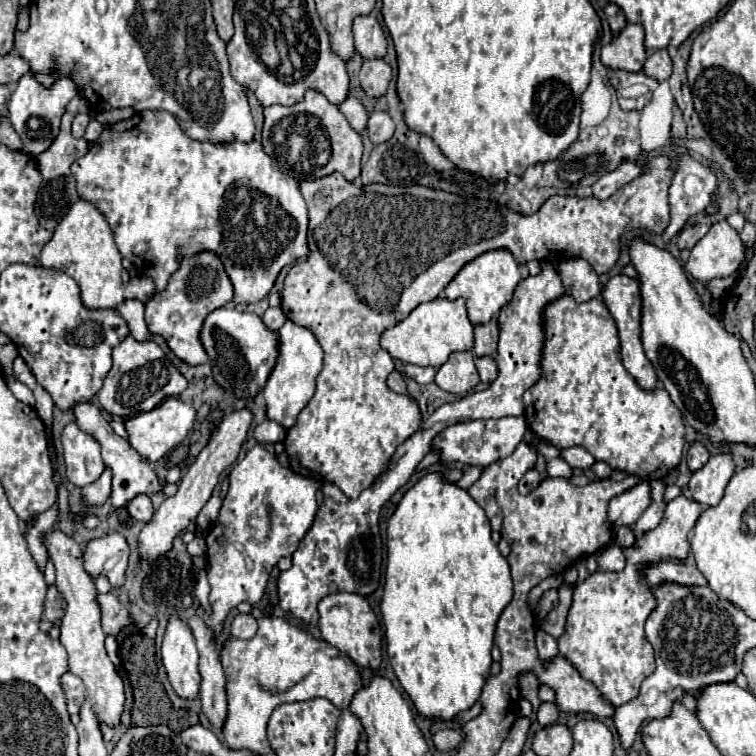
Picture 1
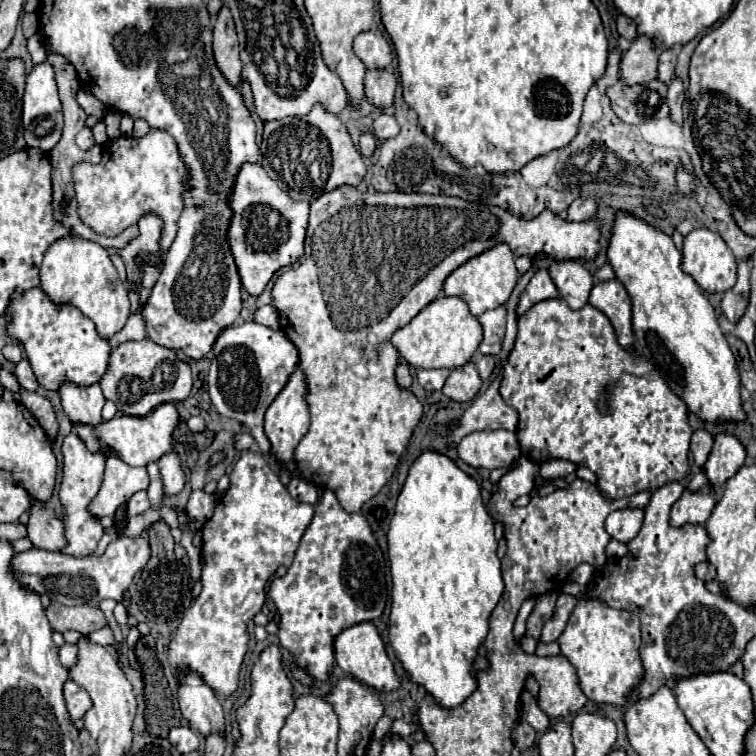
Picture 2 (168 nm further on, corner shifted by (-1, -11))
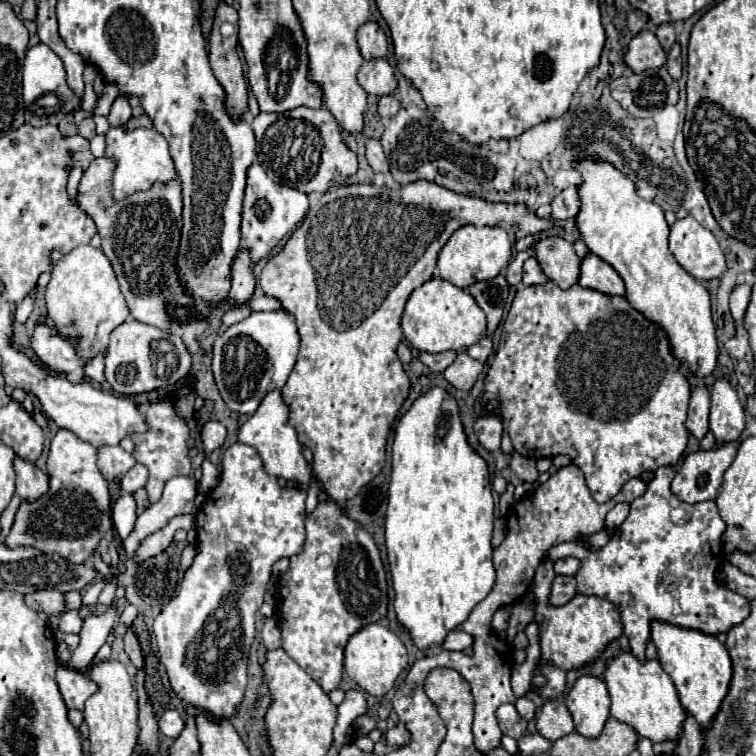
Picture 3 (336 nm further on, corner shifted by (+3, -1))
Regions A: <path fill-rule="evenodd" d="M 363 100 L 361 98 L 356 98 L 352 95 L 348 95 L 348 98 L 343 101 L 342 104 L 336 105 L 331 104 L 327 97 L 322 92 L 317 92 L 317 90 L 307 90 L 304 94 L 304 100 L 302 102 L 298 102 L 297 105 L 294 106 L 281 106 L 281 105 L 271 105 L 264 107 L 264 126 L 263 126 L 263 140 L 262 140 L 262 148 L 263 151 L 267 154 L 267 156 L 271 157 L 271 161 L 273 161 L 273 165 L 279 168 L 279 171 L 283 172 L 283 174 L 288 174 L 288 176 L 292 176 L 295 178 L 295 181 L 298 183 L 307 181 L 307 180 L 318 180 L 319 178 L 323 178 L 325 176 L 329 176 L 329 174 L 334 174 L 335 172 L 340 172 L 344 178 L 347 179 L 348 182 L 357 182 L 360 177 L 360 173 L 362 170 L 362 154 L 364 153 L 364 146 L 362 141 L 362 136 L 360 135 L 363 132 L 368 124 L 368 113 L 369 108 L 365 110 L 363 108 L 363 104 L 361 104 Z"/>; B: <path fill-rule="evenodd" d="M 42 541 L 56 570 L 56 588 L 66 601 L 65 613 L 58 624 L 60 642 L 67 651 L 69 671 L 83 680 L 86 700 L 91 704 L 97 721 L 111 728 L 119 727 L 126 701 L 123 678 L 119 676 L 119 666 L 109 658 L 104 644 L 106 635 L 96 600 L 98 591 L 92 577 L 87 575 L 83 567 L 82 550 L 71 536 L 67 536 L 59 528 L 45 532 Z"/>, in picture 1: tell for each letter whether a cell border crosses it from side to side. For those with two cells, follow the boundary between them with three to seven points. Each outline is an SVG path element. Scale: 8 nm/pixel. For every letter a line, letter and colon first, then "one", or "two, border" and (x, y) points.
A: two, border (338, 105), (337, 107), (346, 121), (359, 133)
B: one

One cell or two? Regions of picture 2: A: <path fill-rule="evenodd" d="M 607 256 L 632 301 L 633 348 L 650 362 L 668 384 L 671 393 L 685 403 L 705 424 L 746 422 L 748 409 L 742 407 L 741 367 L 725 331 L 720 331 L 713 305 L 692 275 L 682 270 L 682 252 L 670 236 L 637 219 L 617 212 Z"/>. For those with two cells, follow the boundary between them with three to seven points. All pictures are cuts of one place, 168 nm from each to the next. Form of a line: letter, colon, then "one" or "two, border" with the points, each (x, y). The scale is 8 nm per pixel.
A: one

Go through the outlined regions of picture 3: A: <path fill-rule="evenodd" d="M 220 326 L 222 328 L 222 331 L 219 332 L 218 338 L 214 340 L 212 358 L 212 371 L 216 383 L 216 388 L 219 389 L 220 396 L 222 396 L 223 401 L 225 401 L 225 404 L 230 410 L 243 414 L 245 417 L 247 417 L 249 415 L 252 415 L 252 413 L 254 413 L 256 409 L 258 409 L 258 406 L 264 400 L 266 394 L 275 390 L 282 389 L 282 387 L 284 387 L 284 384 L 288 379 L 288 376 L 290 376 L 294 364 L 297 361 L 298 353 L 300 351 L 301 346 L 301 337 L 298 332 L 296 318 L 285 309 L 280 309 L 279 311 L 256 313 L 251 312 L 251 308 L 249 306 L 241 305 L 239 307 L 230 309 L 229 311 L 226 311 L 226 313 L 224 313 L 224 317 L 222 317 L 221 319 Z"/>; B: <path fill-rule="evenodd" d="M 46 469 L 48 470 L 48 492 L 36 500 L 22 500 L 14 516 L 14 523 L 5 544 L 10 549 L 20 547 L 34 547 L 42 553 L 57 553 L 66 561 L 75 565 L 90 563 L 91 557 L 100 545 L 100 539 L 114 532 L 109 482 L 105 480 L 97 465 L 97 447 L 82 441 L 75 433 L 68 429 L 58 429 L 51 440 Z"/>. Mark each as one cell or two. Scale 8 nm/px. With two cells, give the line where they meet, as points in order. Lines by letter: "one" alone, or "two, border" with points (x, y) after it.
A: two, border (251, 312), (239, 321), (235, 321), (222, 329)
B: one

